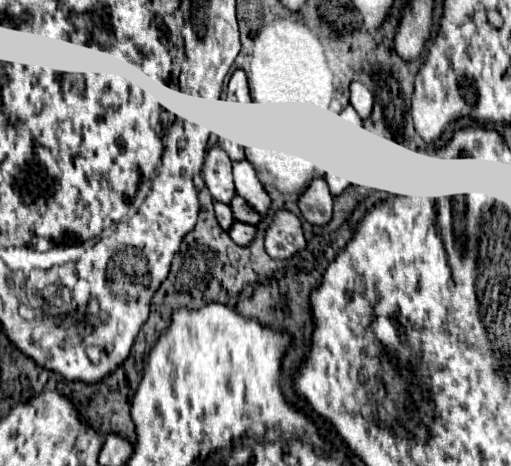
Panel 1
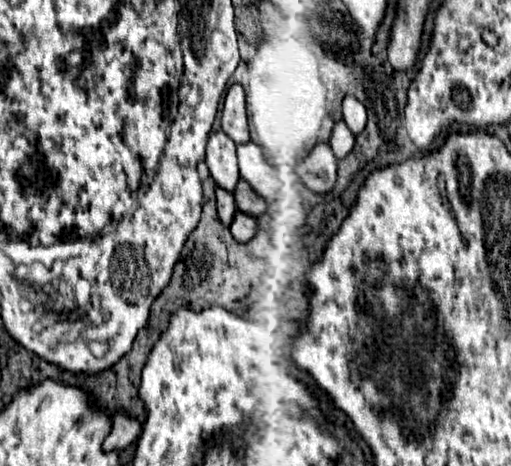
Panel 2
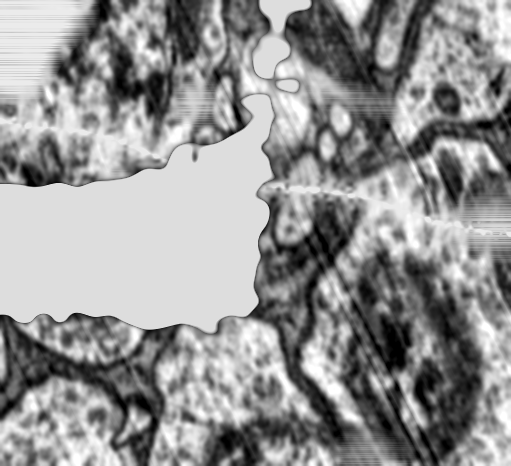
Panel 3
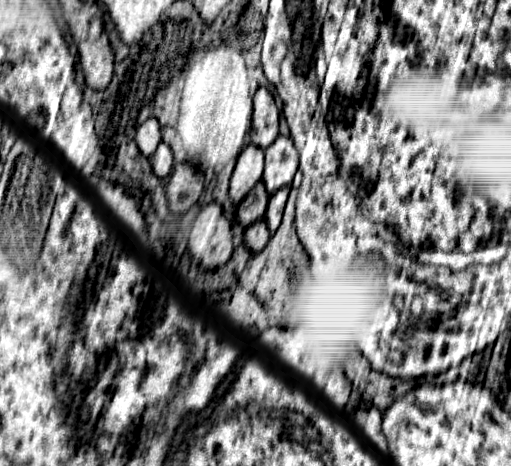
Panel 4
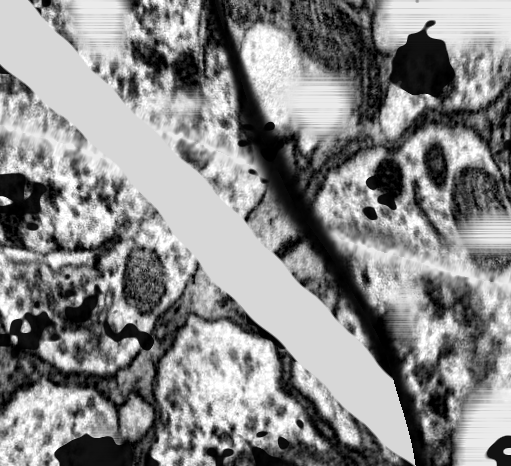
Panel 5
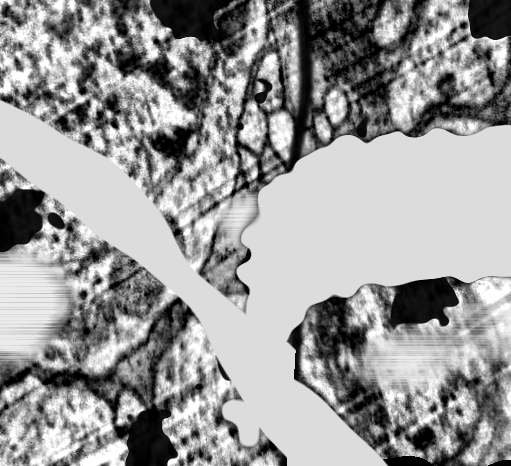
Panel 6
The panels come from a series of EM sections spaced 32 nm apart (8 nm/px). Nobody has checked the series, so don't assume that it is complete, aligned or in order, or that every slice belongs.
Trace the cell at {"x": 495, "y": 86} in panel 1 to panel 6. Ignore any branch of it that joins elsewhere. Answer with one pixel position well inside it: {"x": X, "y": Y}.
{"x": 460, "y": 54}

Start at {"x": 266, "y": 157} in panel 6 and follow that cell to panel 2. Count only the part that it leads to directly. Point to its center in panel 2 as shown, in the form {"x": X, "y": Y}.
{"x": 248, "y": 203}

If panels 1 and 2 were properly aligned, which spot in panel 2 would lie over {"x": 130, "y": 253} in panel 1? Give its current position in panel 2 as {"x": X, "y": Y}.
{"x": 131, "y": 252}

